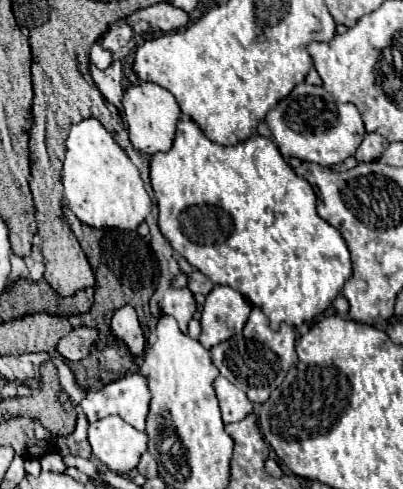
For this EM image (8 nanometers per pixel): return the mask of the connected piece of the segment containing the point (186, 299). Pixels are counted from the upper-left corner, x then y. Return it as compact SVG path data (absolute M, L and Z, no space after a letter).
M170 285L162 299L158 301L160 315L170 315L178 321L178 327L182 333L188 333L188 321L196 313L196 301L188 287L174 287Z

